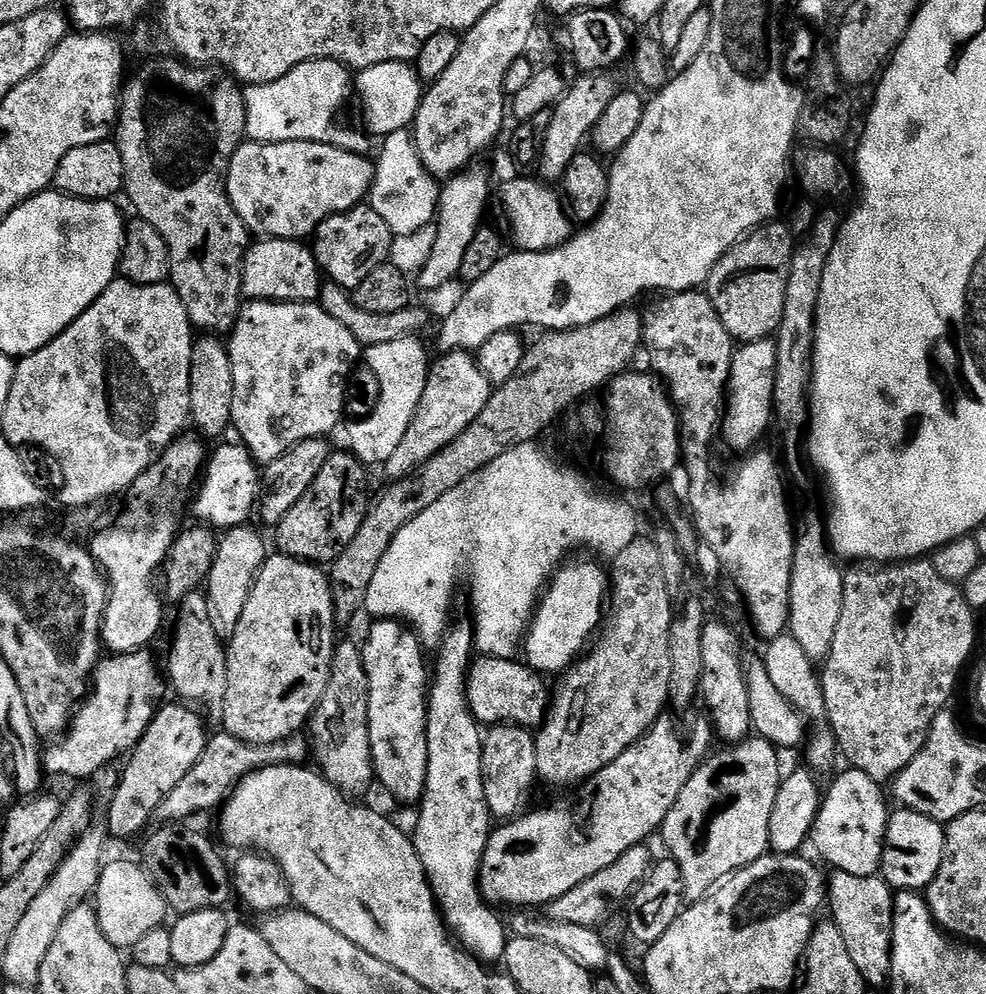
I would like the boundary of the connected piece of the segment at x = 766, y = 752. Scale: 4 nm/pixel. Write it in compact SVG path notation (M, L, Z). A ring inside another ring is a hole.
M758 735L723 750L696 767L664 819L667 855L682 870L688 904L705 900L713 888L769 851L770 810L782 779L781 753Z

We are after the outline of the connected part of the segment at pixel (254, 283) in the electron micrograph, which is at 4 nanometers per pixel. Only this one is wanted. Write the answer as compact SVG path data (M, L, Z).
M257 239L244 253L240 277L240 295L245 301L273 300L311 304L320 299L322 273L316 265L316 256L307 243L298 240Z

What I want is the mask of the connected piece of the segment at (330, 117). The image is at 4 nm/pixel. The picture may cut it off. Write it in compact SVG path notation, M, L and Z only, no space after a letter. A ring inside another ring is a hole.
M311 60L294 66L290 74L278 78L273 84L245 87L247 139L257 144L309 140L333 144L342 150L367 153L369 137L363 131L355 132L352 128L336 125L348 95L351 97L353 92L353 73L336 60Z

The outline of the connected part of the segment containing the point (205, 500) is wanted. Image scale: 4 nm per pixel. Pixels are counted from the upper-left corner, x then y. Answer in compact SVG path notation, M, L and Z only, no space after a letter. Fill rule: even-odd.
M239 443L224 444L221 448L211 449L210 455L206 460L206 467L202 472L202 479L198 484L196 496L196 516L197 521L203 522L205 525L211 526L216 530L227 530L230 528L239 528L249 523L248 518L253 517L254 511L258 506L260 497L260 489L262 487L262 472L252 456L249 455L247 448Z

